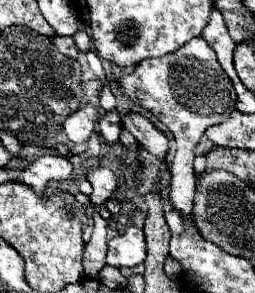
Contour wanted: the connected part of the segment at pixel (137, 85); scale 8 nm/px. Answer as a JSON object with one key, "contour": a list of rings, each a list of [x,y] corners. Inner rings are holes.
{"contour":[[[198,36],[172,54],[166,54],[162,58],[142,60],[132,74],[126,74],[118,80],[118,86],[122,88],[122,94],[128,100],[142,106],[156,120],[166,124],[168,130],[174,134],[178,150],[174,162],[170,164],[172,182],[170,182],[168,200],[172,208],[182,214],[182,218],[192,218],[192,206],[196,194],[196,174],[192,168],[194,148],[208,126],[224,122],[234,110],[236,92],[232,88],[232,82],[218,64],[214,50],[206,44],[206,40]]]}

